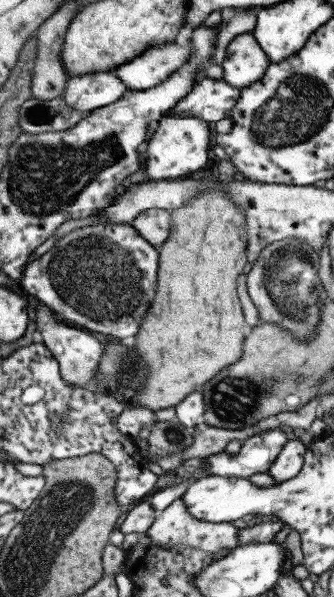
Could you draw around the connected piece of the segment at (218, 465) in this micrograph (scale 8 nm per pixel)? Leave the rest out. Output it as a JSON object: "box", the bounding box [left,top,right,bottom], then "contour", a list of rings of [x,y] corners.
{"box":[204,428,289,478],"contour":[[[281,428],[265,429],[252,435],[241,443],[241,450],[235,456],[223,451],[205,457],[204,467],[210,474],[231,478],[267,473],[289,438]]]}

